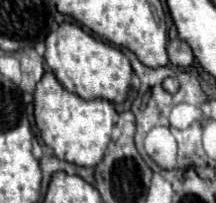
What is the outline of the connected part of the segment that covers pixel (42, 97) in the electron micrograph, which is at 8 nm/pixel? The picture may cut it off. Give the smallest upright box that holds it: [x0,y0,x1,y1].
[34,71,114,167]

